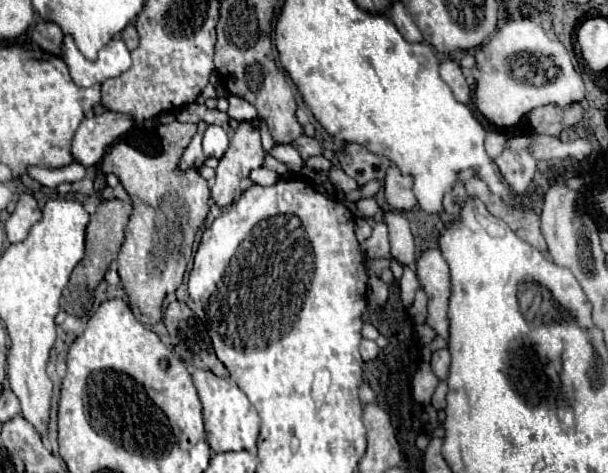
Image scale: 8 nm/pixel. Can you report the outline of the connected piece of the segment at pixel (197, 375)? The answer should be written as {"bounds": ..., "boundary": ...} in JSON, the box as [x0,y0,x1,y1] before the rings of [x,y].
{"bounds":[193,369,259,453],"boundary":[[[197,369],[193,373],[193,383],[197,387],[201,405],[203,405],[203,419],[205,419],[205,433],[211,449],[215,453],[223,451],[249,451],[257,453],[257,437],[259,437],[259,417],[257,411],[251,407],[247,395],[231,381],[217,377],[207,369]]]}

